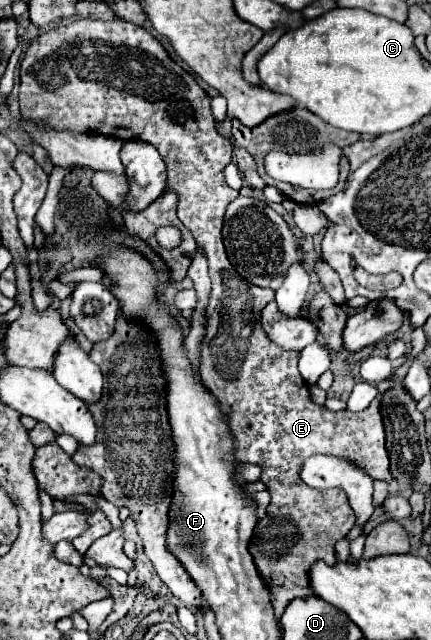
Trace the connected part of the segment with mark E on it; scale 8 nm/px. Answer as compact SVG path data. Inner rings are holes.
M78 19L66 25L58 25L40 33L24 53L20 63L20 111L24 117L32 117L32 121L48 121L52 129L58 131L74 131L74 133L102 133L122 141L140 139L154 145L166 163L168 179L164 191L172 191L178 195L176 213L178 219L192 231L198 245L208 259L210 279L212 279L212 295L208 305L208 325L206 325L206 341L202 343L202 383L214 395L220 405L222 417L234 435L234 459L238 463L260 465L262 475L260 481L266 485L270 493L268 515L256 523L254 535L250 541L250 555L254 565L270 589L270 601L276 613L276 619L282 617L288 603L296 597L312 595L308 571L316 561L326 561L334 565L338 559L334 549L326 549L326 533L342 533L342 537L354 527L354 513L350 511L345 492L338 488L318 491L310 489L300 479L302 461L310 455L336 455L342 457L360 469L364 469L372 479L380 479L374 483L372 503L382 507L388 497L388 485L392 481L388 471L388 453L384 447L384 425L382 425L382 401L376 397L368 409L360 413L342 411L332 413L326 407L312 403L308 383L302 379L298 371L298 353L290 353L280 349L276 343L264 335L260 313L266 303L274 299L274 291L260 289L250 285L242 277L236 275L236 269L230 265L224 243L222 243L222 221L226 205L238 197L238 191L230 189L224 181L224 167L232 161L232 145L228 139L220 137L214 127L214 117L210 111L210 97L200 89L194 77L184 71L178 63L174 63L166 49L154 39L148 31L124 23L122 19L112 21L90 21Z

